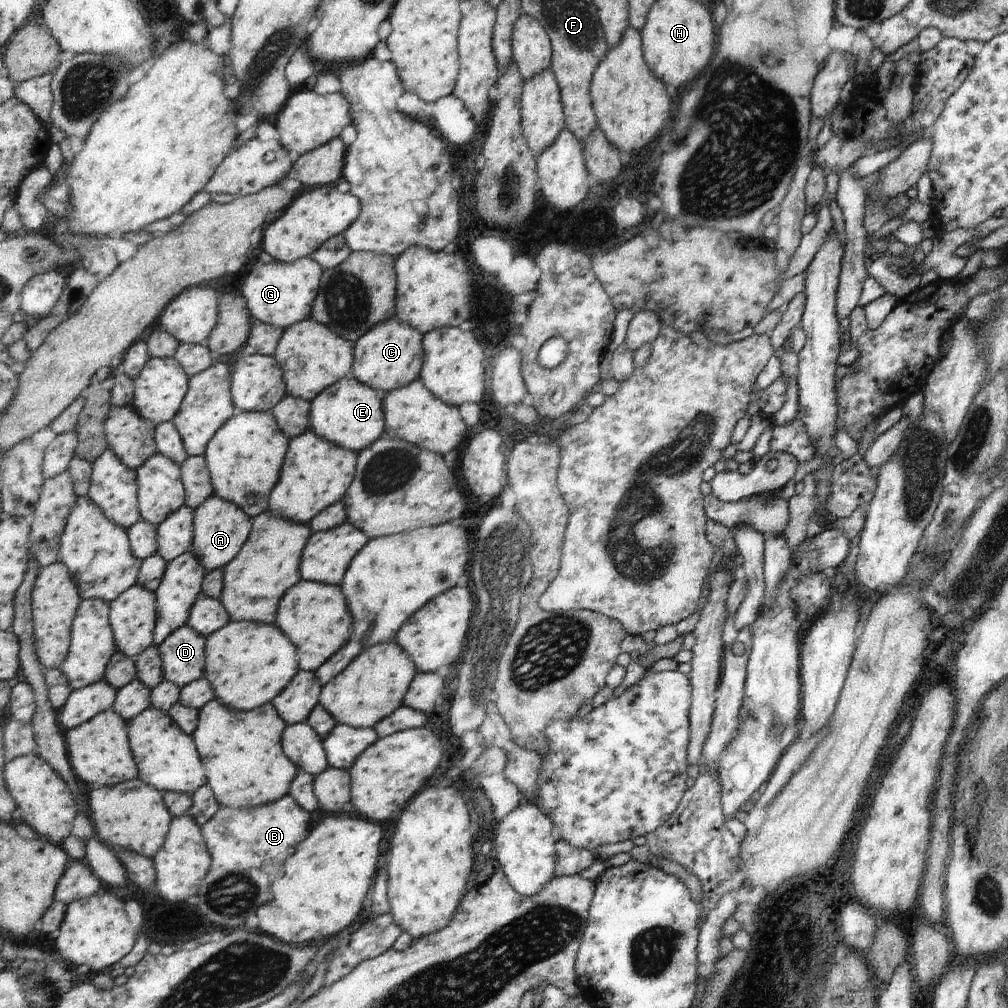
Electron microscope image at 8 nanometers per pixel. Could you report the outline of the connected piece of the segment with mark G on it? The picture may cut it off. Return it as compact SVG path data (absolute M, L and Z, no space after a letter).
M310 257L303 258L297 263L257 262L246 279L241 294L247 298L253 319L287 330L312 318L314 303L321 292L324 274L322 266Z

